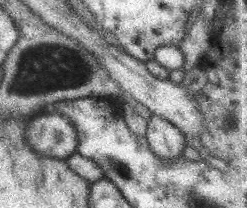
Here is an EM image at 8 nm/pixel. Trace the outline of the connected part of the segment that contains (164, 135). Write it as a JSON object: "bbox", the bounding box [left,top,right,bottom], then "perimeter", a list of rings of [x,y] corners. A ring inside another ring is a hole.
{"bbox":[145,114,186,161],"perimeter":[[[151,114],[146,129],[145,139],[147,139],[149,151],[157,155],[157,159],[173,161],[182,156],[186,143],[183,133],[178,131],[177,127],[171,125],[166,119]]]}

